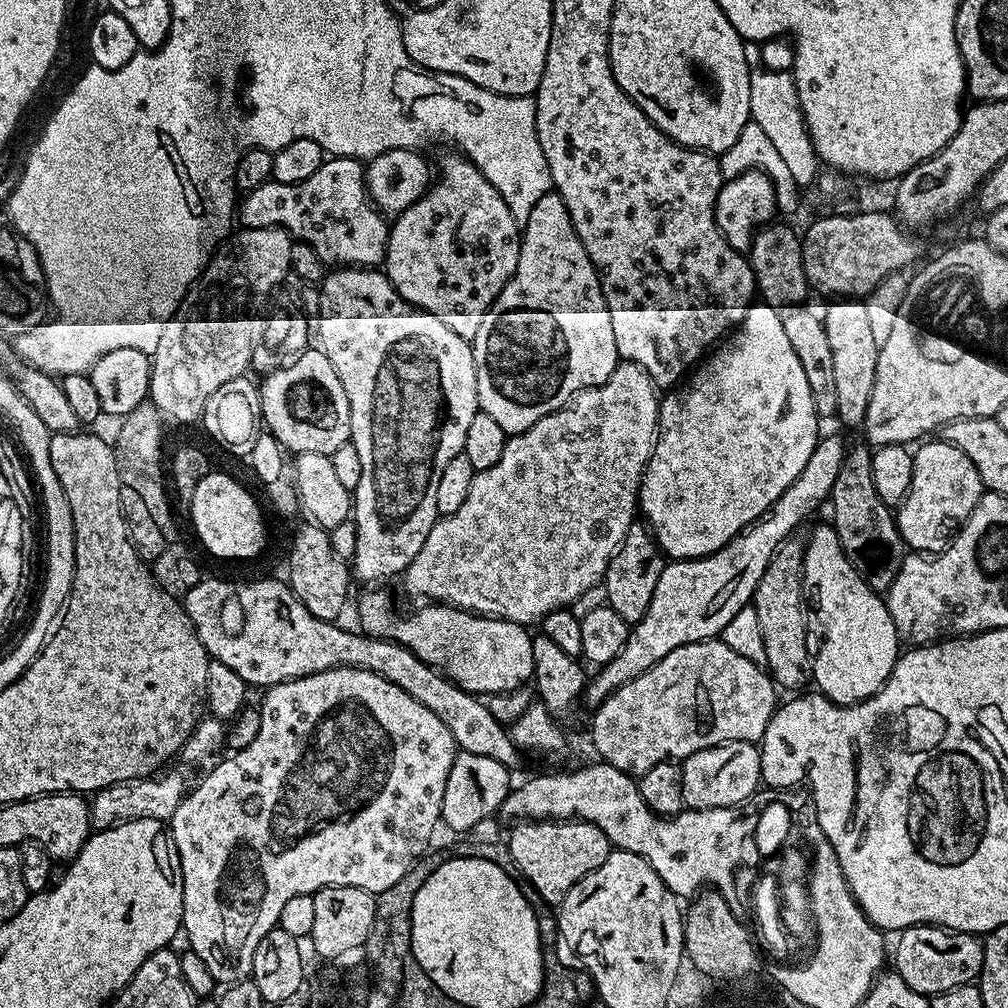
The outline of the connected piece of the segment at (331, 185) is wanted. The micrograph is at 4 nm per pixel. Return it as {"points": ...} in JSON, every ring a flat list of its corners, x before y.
{"points":[[351,156,325,159,324,165,314,170,314,174,306,178,306,182,283,184,271,179,262,186,243,193,238,204,238,224,240,228,284,228,293,241,310,246,324,266,375,269,383,265,384,251,388,249,389,221,368,196,365,165]]}

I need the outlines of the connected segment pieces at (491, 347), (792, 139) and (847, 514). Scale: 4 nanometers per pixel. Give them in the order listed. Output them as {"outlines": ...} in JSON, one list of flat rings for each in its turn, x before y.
{"outlines":[[[555,190,548,192,542,198,538,198,534,210,530,210,528,223,523,225,522,228,518,266,512,277,506,282,504,289,498,294,498,298,490,306,490,310,486,310,486,318,482,318,482,326,478,329,478,334,474,334,470,343,474,354,474,370,478,382,480,411,490,414,490,418,494,418,494,422,498,422,498,426,502,426,502,430,509,434,530,430,530,426,534,426,534,422,546,418,546,414,557,412,573,396,606,382,606,378,610,378,610,374,614,374,620,355,618,354,618,346,614,342,614,326,610,323,610,310,606,306,604,295,600,289,600,275,598,275,596,267,590,262,590,258,586,254,586,246,582,246,582,242,574,230,572,219,566,210,566,202,562,202,562,198]],[[753,71,750,78,750,110,752,111,750,120,762,126,763,132,771,139,779,156,787,163,794,176,794,182,799,186,805,186,813,179,813,183,818,176,818,171,816,172,818,157,804,121,796,80,791,71]],[[849,447,845,451,838,478,834,478,832,487,830,520,838,534,838,542,842,542,842,550,856,568,856,572,871,588,884,594,902,566,906,545,896,525,893,509,886,502,882,502,882,498,878,498,878,490,874,487,872,454,871,447]]]}

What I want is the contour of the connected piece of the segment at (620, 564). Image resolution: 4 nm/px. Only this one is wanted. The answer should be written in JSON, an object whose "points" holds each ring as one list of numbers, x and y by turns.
{"points":[[634,522,621,542,620,549,610,558,610,566,606,566,606,574,602,581,608,599,607,607,614,610,630,626,637,624,650,610,650,598,654,598,654,586,658,586,658,578,662,578,662,570,666,557,660,551,660,544,652,535,647,523]]}

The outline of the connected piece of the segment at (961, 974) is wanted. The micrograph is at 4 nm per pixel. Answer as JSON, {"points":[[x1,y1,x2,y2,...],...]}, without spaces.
{"points":[[916,924,899,933,896,944,894,970,918,994,929,998,939,992,954,990,954,986,971,984,979,977,984,961,984,946,979,935,971,932,953,932,930,924]]}

